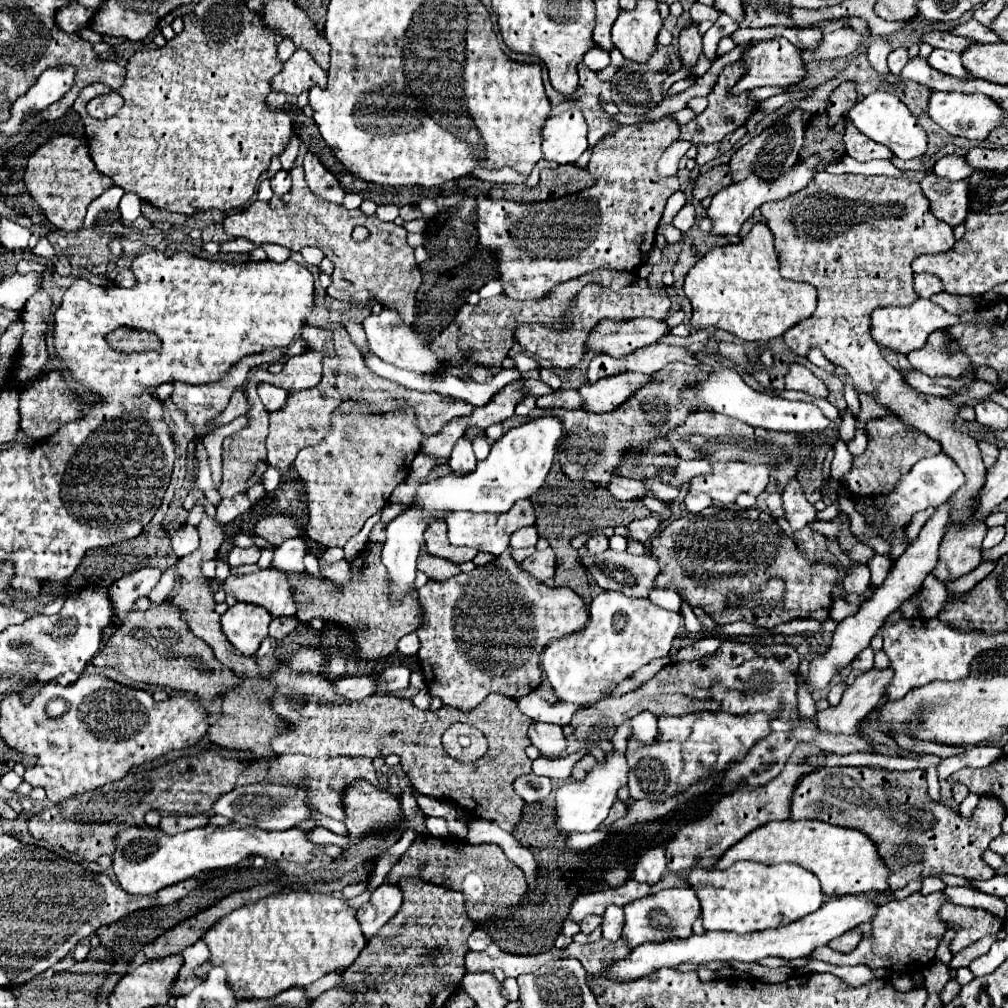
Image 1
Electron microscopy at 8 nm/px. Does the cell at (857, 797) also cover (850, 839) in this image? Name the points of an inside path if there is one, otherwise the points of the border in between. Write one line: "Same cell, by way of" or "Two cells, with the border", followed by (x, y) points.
Two cells, with the border (814, 820), (822, 820), (835, 826), (852, 828), (853, 830), (863, 832), (875, 844), (882, 863)

